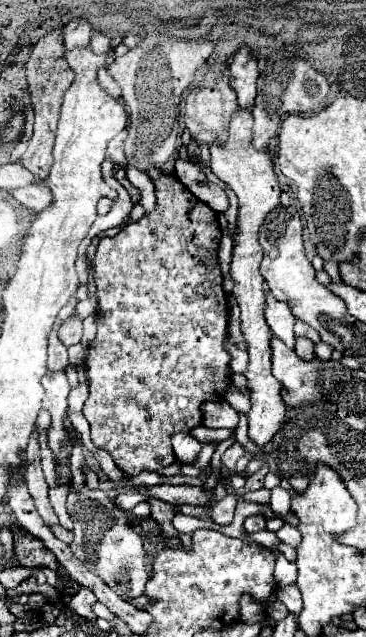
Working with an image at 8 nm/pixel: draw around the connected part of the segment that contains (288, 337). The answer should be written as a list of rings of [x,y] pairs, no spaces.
[[[271,293],[265,295],[265,317],[267,317],[267,325],[269,329],[287,345],[293,349],[295,345],[295,333],[293,333],[293,323],[295,317],[291,313],[291,309],[287,307],[287,303],[277,301]]]

